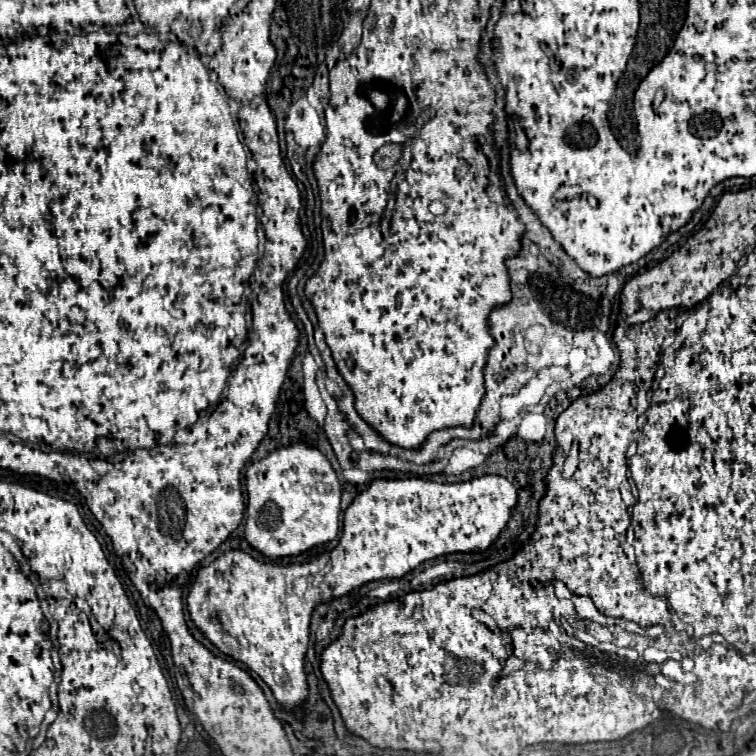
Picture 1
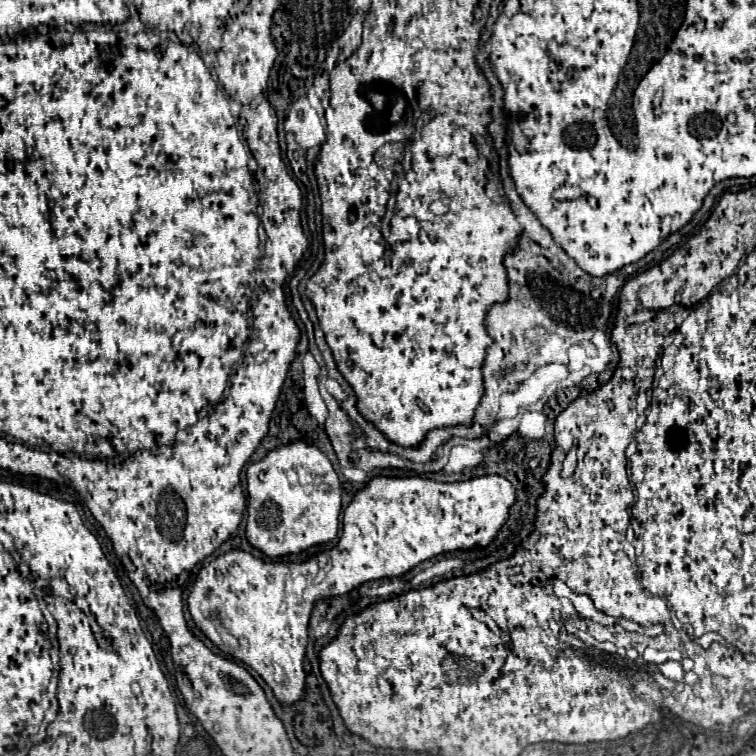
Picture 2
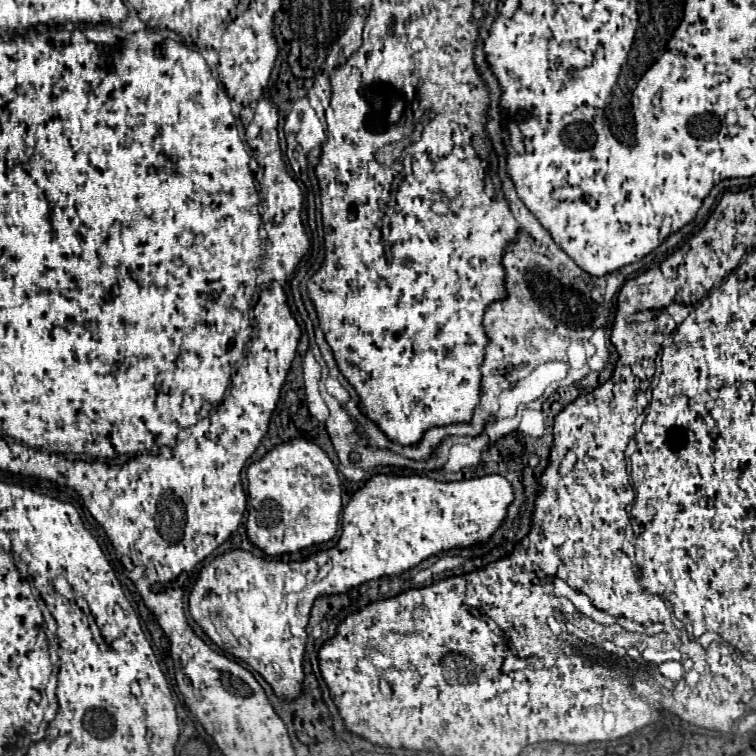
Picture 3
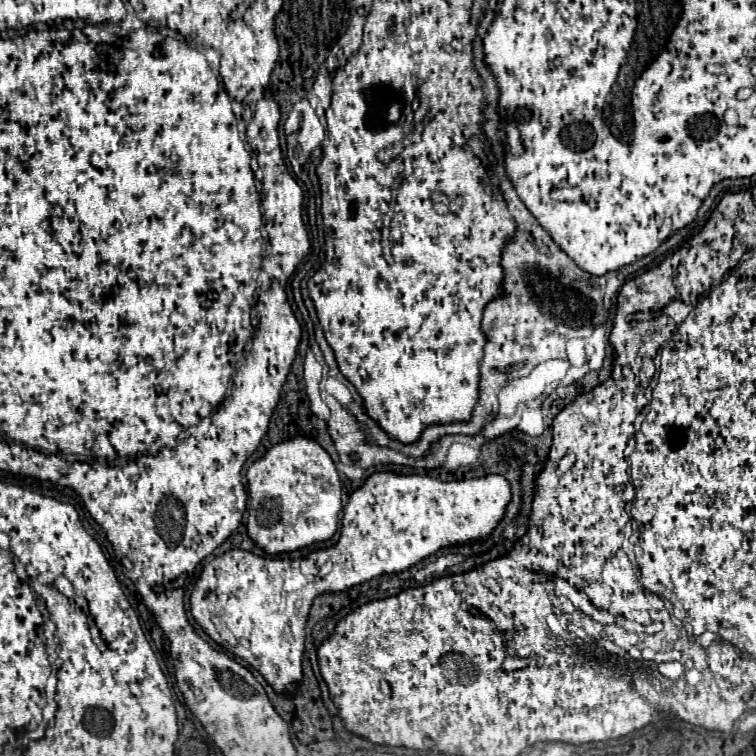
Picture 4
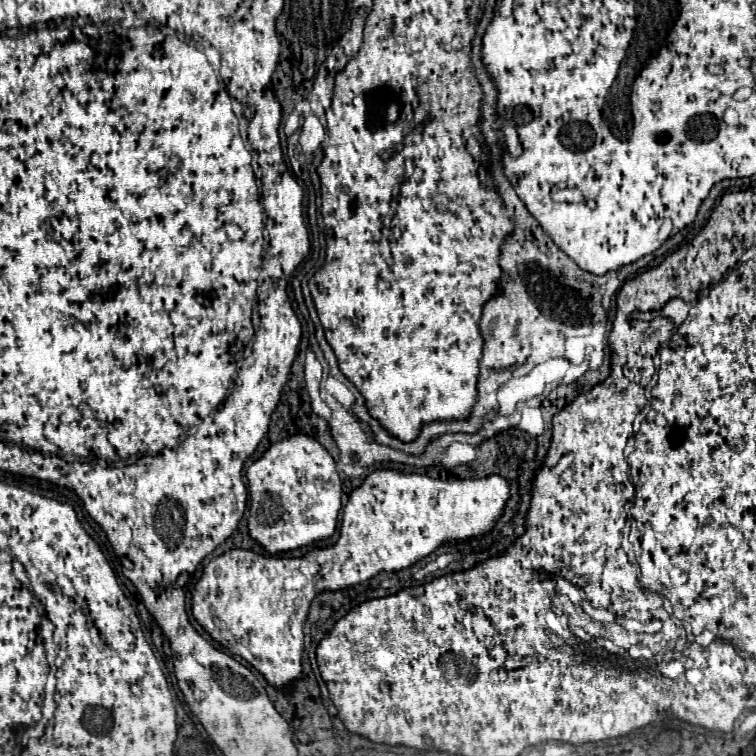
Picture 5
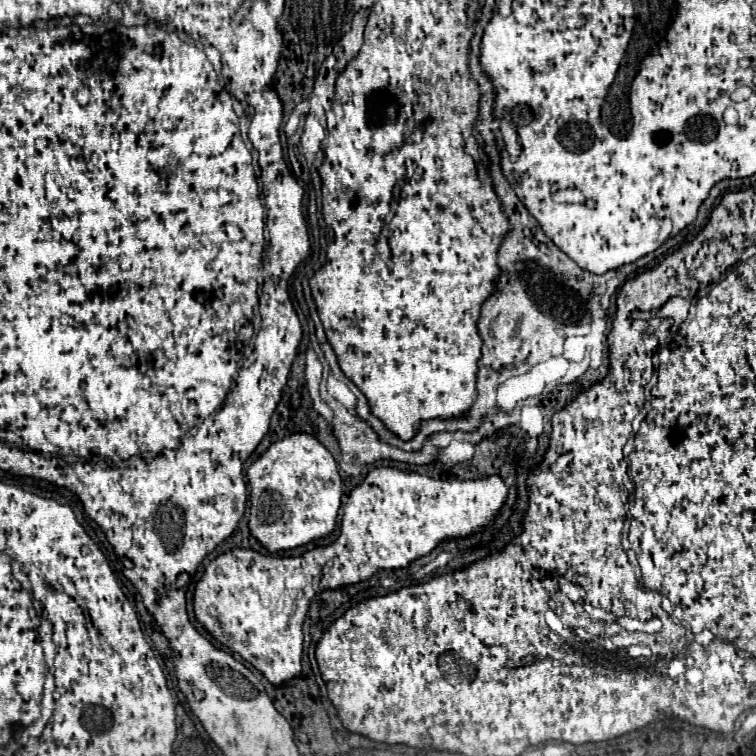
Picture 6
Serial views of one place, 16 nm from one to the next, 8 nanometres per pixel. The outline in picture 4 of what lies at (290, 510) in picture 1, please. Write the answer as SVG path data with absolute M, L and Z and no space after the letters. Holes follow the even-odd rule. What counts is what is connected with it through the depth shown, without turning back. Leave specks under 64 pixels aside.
M298 436L272 446L260 460L248 466L246 478L248 478L248 496L250 496L250 504L248 504L250 516L246 522L248 536L266 554L276 556L284 552L296 552L316 542L330 540L336 534L338 514L342 510L342 484L332 458L314 440Z

